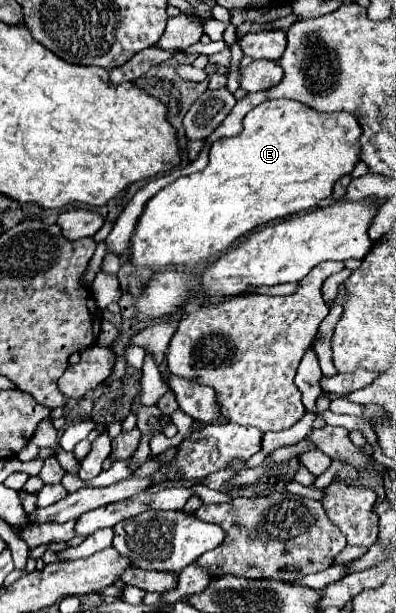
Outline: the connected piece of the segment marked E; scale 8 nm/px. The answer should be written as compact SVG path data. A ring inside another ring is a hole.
M294 100L262 102L246 114L244 130L238 136L220 138L212 144L210 162L202 172L178 178L148 200L130 240L130 258L134 266L194 268L230 248L234 240L248 234L252 228L314 208L332 194L332 186L338 178L352 174L360 160L360 136L362 128L350 112L322 114Z

